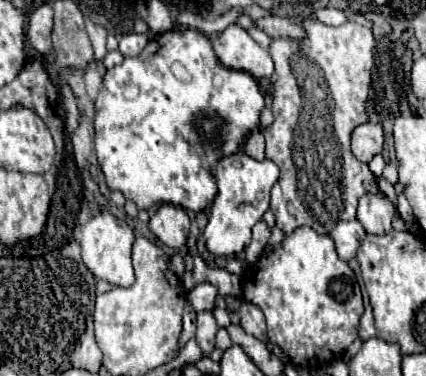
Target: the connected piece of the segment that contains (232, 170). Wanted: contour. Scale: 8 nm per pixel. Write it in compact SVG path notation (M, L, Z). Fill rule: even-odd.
M244 152L222 158L216 166L216 184L218 196L210 208L208 224L204 228L206 248L214 256L240 254L252 238L252 228L262 220L264 212L270 208L270 190L278 180L278 166L272 160L254 160Z

